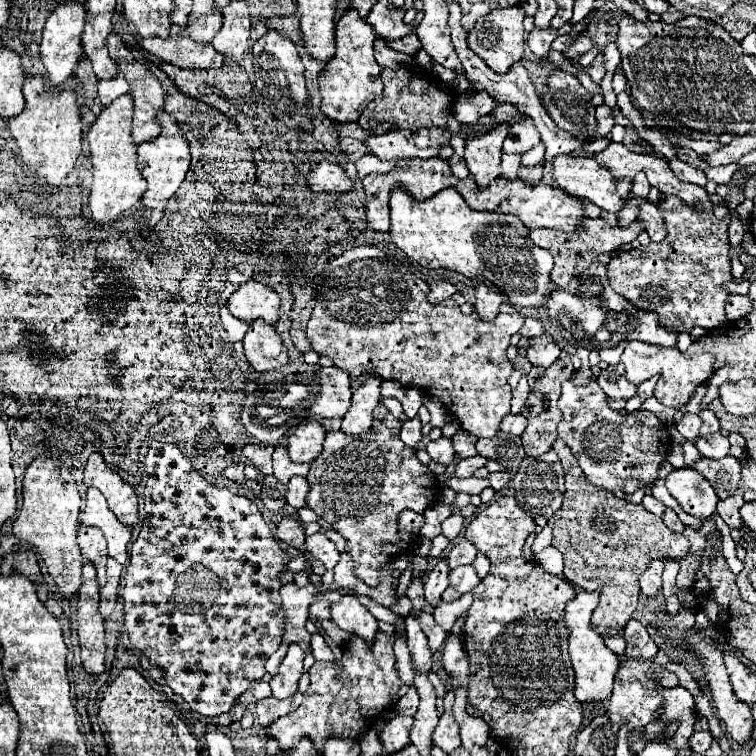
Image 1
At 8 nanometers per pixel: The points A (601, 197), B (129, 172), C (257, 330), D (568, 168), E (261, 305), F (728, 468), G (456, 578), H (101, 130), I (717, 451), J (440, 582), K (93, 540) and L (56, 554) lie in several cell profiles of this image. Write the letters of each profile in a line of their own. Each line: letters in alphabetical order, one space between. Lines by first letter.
A D
B H
C
E
F
G
I
J
K
L

